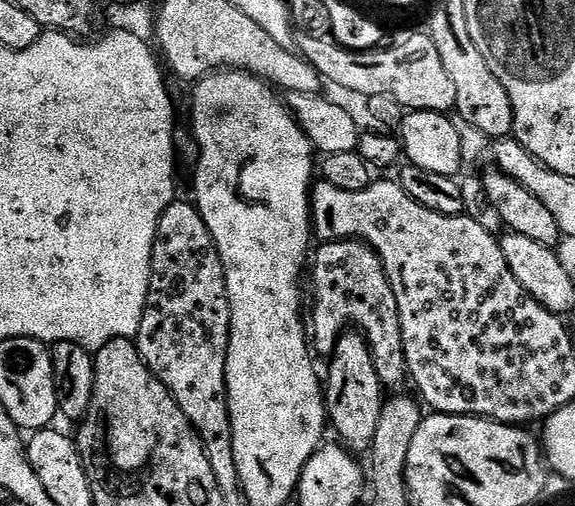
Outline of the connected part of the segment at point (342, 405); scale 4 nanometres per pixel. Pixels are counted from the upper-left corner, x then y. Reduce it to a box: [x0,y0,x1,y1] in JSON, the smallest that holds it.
[324,331,384,455]

